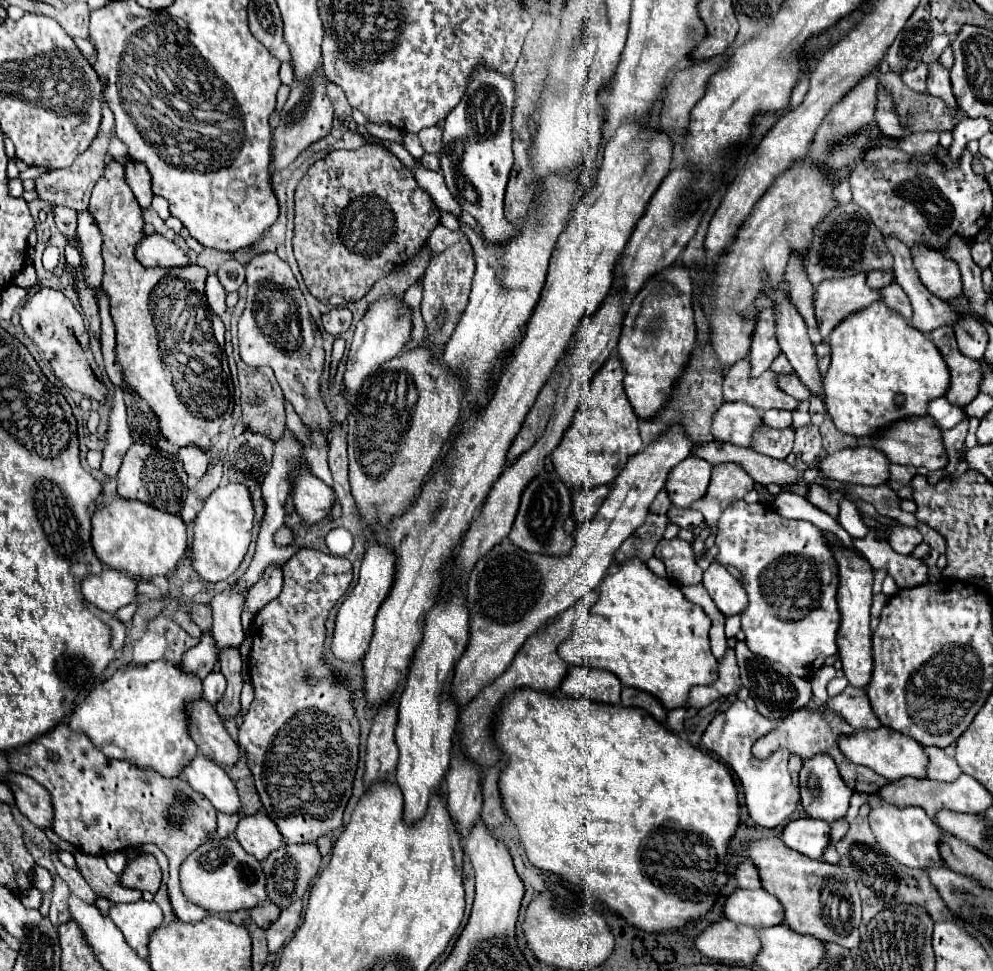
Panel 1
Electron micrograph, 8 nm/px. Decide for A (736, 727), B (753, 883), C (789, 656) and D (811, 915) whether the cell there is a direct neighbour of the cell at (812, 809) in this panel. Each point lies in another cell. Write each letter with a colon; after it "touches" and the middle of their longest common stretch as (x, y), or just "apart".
A: touches (799, 797)
B: apart
C: apart
D: apart

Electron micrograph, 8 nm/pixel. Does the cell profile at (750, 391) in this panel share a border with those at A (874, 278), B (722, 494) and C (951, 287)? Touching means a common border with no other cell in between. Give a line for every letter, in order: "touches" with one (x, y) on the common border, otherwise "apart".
A: apart
B: apart
C: apart

